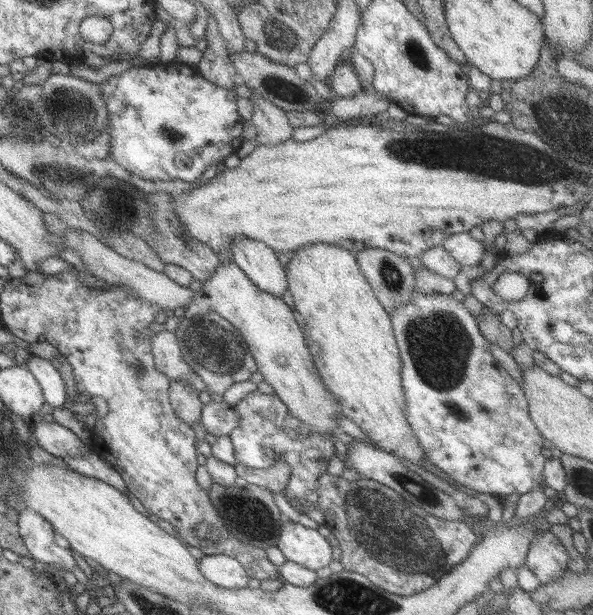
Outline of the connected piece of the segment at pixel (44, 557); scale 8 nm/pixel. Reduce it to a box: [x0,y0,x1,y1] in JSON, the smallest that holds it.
[17,507,87,585]

